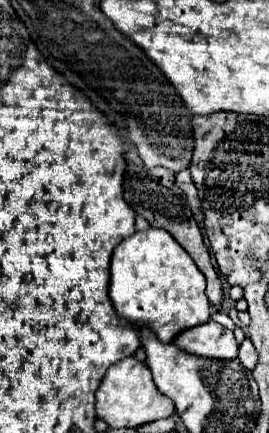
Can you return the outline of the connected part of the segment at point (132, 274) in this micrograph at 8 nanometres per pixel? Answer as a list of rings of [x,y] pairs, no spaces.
[[[149,227],[123,239],[111,257],[109,299],[121,319],[135,327],[149,327],[161,343],[171,343],[177,333],[211,319],[205,297],[205,277],[181,245],[163,229]]]

